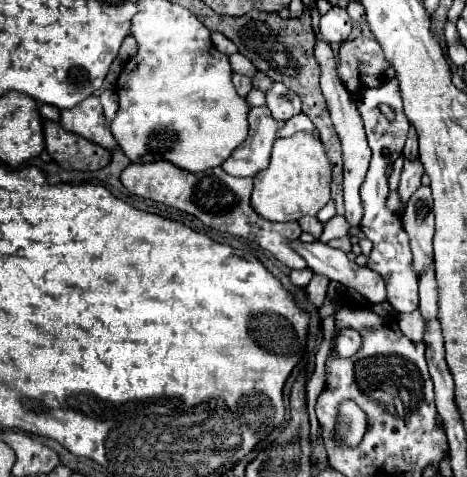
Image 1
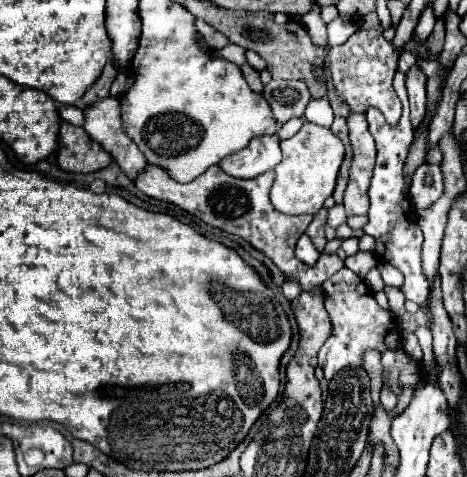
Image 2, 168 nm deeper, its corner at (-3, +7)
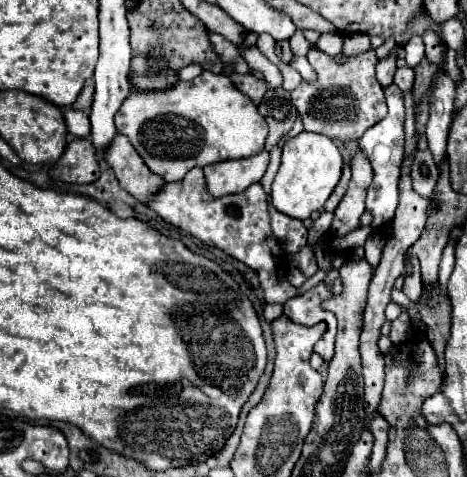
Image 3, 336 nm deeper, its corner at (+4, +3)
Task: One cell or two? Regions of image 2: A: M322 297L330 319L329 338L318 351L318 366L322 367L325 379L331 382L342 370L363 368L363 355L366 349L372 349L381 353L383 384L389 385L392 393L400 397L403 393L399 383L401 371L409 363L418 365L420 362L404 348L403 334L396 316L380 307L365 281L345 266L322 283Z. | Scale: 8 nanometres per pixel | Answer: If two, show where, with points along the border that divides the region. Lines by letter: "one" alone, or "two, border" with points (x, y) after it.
A: one

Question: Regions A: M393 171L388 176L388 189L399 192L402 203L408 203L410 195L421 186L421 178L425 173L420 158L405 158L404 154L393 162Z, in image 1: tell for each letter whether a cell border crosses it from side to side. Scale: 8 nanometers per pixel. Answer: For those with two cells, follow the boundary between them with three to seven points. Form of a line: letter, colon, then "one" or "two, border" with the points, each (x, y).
A: two, border (406, 158), (403, 161), (397, 188)

